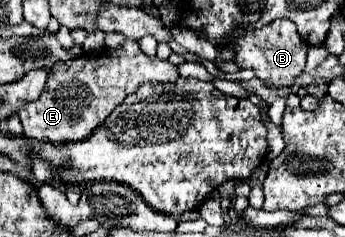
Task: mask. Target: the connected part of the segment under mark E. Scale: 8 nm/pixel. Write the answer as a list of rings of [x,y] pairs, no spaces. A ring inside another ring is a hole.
[[[124,40],[118,50],[102,52],[100,56],[80,56],[70,64],[58,64],[54,72],[48,74],[46,90],[34,104],[26,104],[18,118],[24,126],[24,136],[40,142],[50,142],[54,146],[82,142],[92,136],[92,132],[104,124],[112,110],[124,102],[126,96],[134,94],[146,82],[176,82],[180,78],[178,68],[168,60],[158,60],[144,56],[134,40]]]

